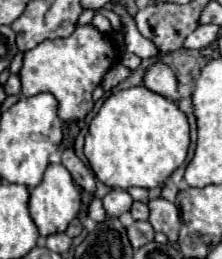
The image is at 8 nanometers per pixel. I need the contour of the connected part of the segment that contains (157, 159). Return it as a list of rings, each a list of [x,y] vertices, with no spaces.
[[[146,86],[114,92],[90,122],[84,156],[94,176],[114,190],[132,186],[156,188],[184,164],[190,146],[190,126],[180,108]]]

